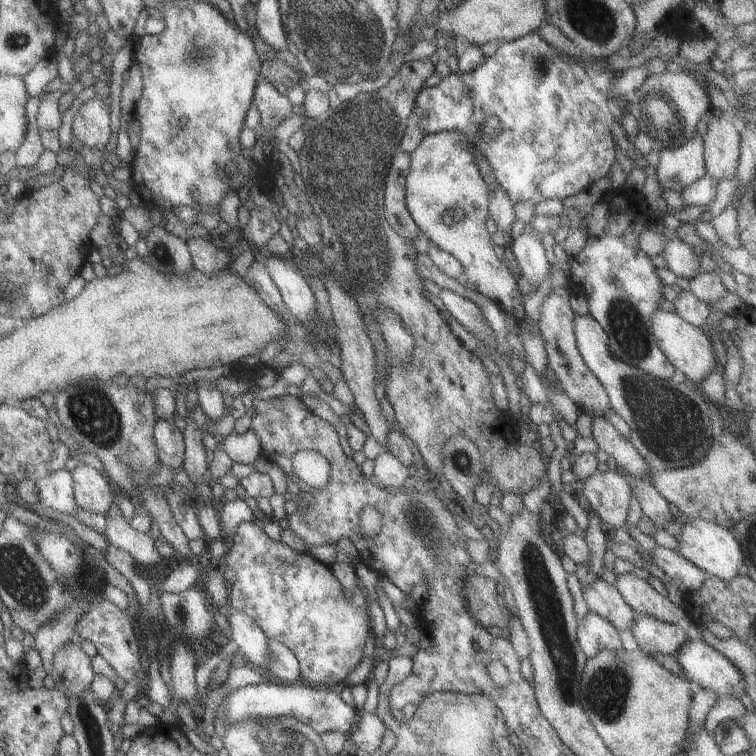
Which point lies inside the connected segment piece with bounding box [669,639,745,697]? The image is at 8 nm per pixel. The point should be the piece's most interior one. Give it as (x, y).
(702, 666)

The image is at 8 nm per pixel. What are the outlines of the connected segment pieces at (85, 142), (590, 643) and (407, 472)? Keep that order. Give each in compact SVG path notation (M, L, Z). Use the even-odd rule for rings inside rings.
M97 96L81 104L73 113L71 136L82 148L107 152L110 134L109 112Z
M590 611L583 618L576 620L575 638L586 658L595 656L603 648L615 650L621 647L617 628Z
M382 453L373 460L373 476L370 480L379 488L398 490L412 474L410 468L405 468L390 453Z

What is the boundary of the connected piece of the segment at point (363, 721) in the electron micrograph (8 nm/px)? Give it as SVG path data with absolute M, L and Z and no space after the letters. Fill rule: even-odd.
M360 712L347 738L355 742L357 748L365 750L367 754L372 754L375 750L379 750L384 732L385 726L374 713Z

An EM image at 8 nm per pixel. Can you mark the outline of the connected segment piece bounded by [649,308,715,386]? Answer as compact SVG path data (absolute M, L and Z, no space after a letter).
M659 308L653 310L649 324L651 324L651 332L657 348L673 366L677 375L682 379L690 380L697 386L704 379L710 378L709 372L715 366L715 354L713 354L713 346L706 329L690 326L687 322L680 320L674 312L665 312Z

